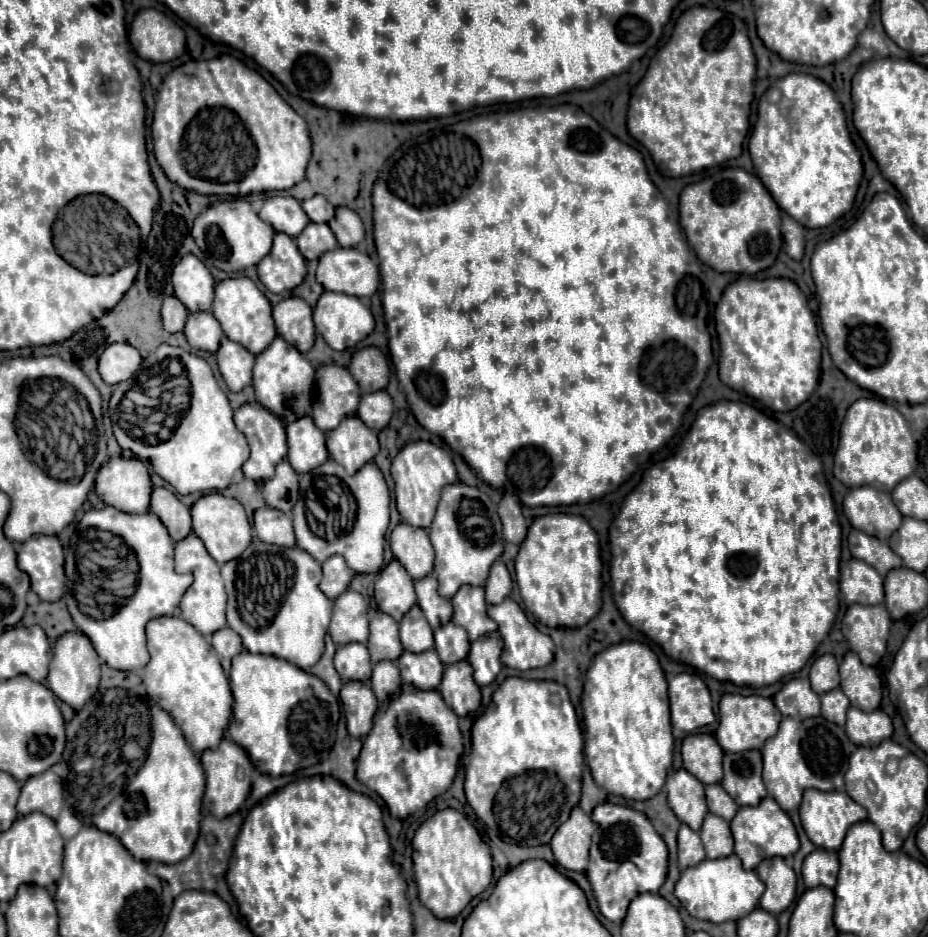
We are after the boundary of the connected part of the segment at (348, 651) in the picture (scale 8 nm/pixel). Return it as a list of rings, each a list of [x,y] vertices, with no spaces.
[[[345,644],[339,646],[335,652],[335,668],[343,682],[347,680],[359,680],[359,682],[369,682],[371,676],[371,660],[369,660],[369,650],[365,644]]]

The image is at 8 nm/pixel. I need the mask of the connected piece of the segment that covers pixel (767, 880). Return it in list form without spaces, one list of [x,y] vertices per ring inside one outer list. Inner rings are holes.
[[[779,856],[765,858],[757,866],[757,874],[765,884],[765,892],[759,900],[759,906],[775,916],[787,910],[795,900],[797,888],[797,876],[795,870],[789,866],[789,862]]]

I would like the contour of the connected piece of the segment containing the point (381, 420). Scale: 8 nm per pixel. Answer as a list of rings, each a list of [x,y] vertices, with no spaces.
[[[381,390],[381,392],[369,392],[361,396],[361,404],[357,410],[357,416],[373,430],[381,430],[389,424],[393,414],[393,400],[391,396]]]

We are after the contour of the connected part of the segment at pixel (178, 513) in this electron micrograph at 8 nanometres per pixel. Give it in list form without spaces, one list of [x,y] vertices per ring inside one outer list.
[[[153,488],[151,512],[159,516],[173,540],[183,540],[191,534],[191,514],[185,504],[167,488]]]

